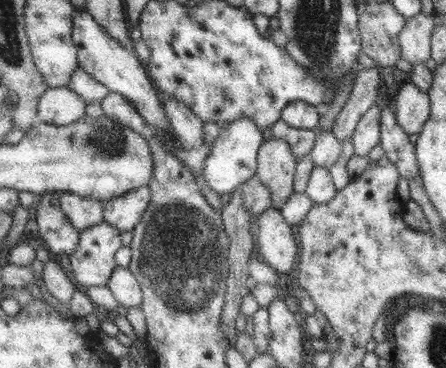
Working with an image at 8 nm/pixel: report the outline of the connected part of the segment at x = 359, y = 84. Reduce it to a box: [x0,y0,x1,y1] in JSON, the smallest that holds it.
[332,67,380,141]

